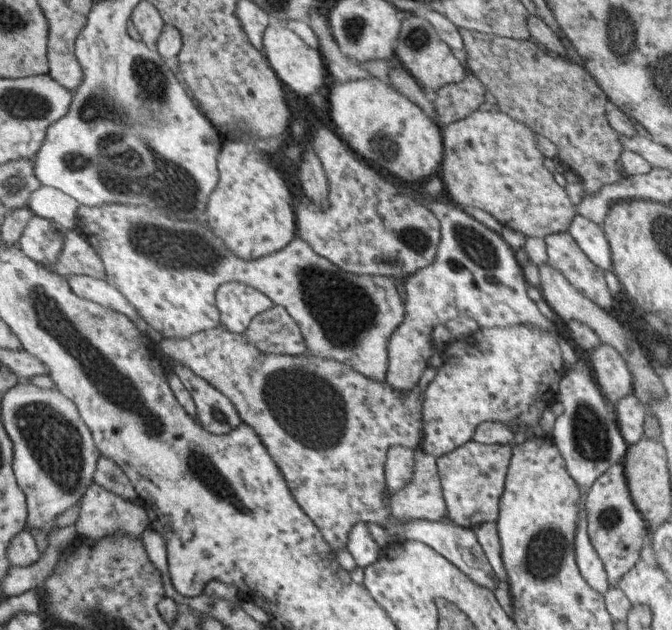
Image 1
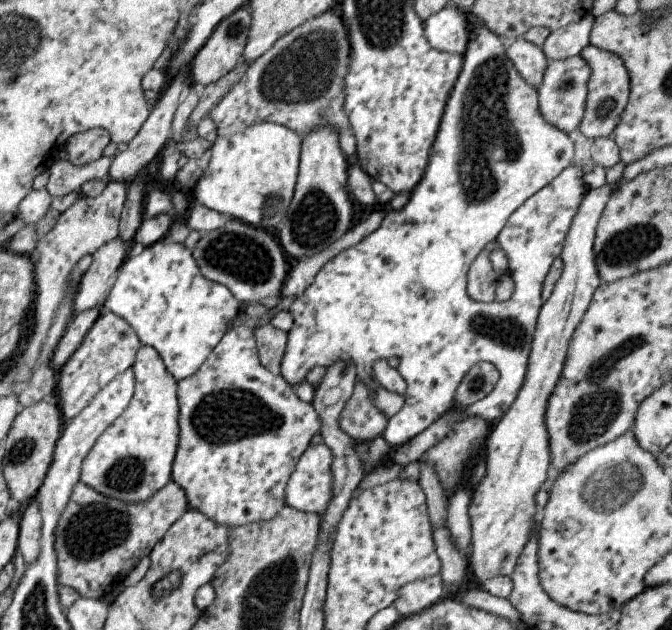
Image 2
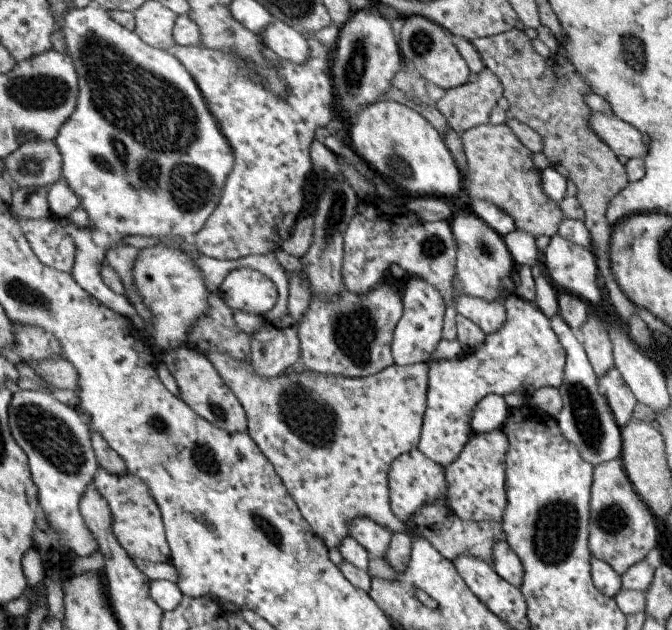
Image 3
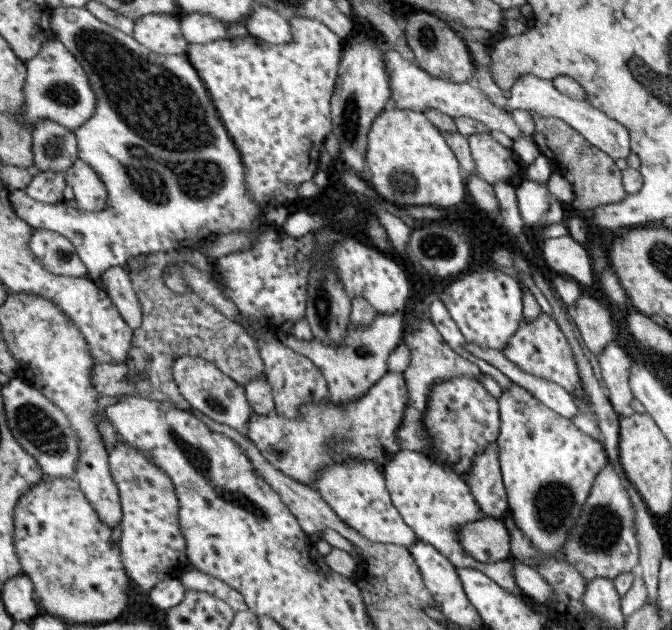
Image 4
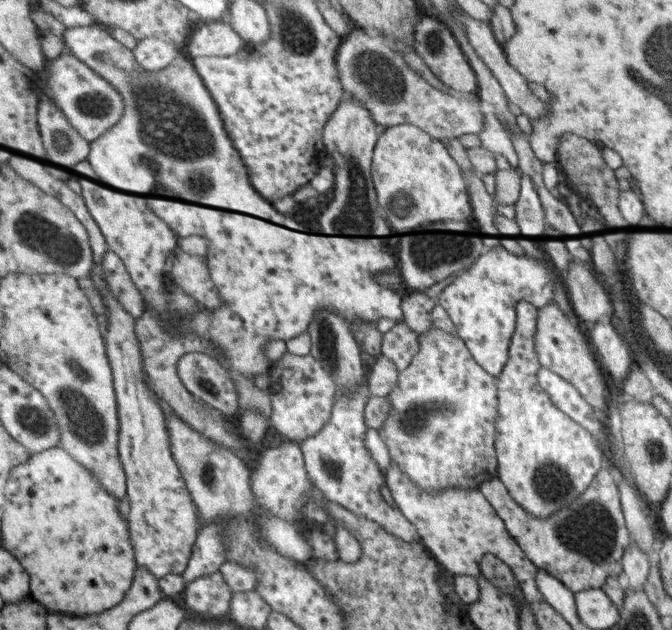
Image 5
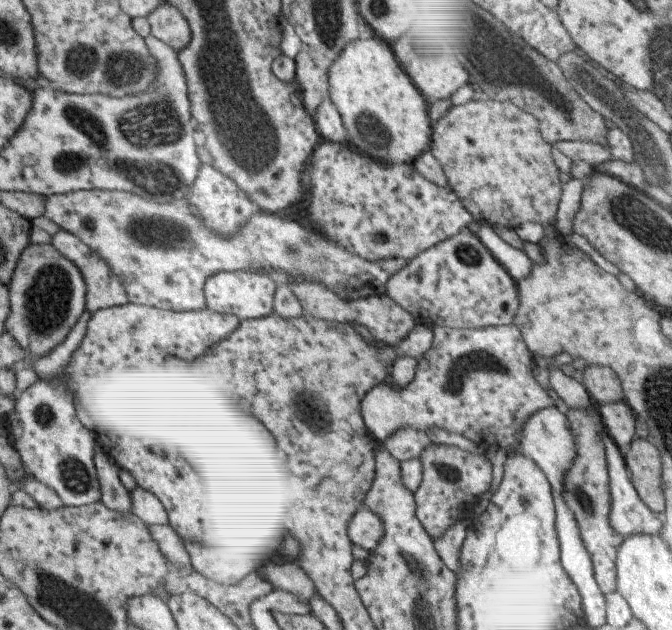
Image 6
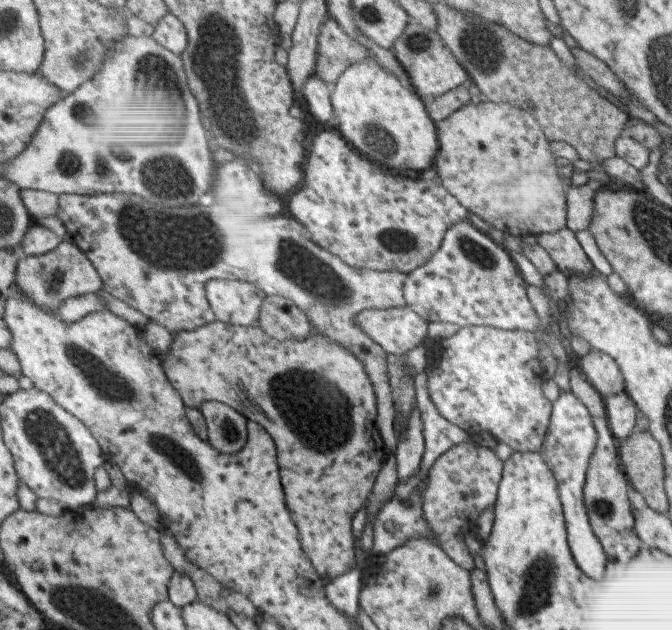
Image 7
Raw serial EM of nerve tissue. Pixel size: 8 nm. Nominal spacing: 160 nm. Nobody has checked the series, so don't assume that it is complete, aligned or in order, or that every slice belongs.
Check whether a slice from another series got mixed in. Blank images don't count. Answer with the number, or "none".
none

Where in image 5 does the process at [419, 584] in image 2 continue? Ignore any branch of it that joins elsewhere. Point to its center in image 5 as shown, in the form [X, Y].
[249, 611]

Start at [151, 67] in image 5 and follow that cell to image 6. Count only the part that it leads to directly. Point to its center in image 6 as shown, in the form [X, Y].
[140, 2]

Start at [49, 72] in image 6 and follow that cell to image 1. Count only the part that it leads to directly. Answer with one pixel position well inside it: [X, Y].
[65, 26]

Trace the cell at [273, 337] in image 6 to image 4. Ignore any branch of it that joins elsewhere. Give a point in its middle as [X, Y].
[369, 430]

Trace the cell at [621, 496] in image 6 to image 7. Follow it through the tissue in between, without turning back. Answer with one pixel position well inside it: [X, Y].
[656, 530]

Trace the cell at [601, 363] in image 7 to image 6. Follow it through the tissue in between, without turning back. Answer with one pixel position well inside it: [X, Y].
[603, 384]

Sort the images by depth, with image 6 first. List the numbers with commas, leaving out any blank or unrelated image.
6, 7, 1, 3, 4, 5, 2

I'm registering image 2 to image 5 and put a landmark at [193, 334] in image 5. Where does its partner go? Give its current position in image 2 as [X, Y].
[479, 341]

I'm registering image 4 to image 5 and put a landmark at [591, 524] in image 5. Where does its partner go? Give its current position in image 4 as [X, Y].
[591, 527]

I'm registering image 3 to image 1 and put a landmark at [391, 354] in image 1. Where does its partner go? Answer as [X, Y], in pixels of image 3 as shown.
[394, 353]

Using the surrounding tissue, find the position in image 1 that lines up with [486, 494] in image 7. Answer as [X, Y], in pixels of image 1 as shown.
[486, 495]

